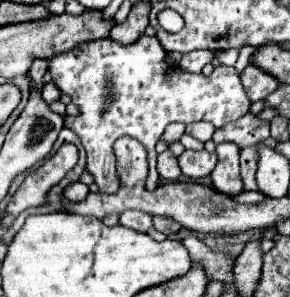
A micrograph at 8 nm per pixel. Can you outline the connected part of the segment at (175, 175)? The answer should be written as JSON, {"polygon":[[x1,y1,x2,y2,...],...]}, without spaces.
{"polygon":[[167,149,157,157,157,171,167,181,177,181,181,177,181,169,177,165,177,157]]}

